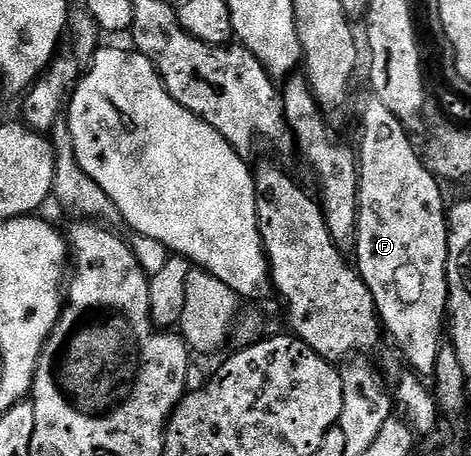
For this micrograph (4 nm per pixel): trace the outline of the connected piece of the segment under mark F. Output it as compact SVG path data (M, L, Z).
M369 98L360 112L360 128L364 133L360 136L360 148L358 144L358 163L360 166L360 193L358 194L358 230L356 231L356 247L354 256L360 259L358 271L370 294L376 303L376 314L380 317L383 331L396 343L398 351L404 355L404 360L409 369L421 378L428 378L436 371L438 350L446 336L446 317L448 315L448 214L446 203L444 204L444 192L441 181L437 180L429 170L427 163L416 153L412 140L408 137L409 129L391 110L378 99Z

